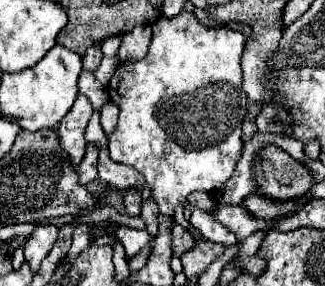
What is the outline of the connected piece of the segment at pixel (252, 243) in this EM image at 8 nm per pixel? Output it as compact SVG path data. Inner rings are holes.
M273 226L265 228L265 230L259 230L259 232L253 232L251 236L247 236L247 240L241 244L239 256L251 256L251 254L255 254L255 252L261 248L261 242L263 242L263 238L267 236L267 232L269 232L271 228L273 228Z

